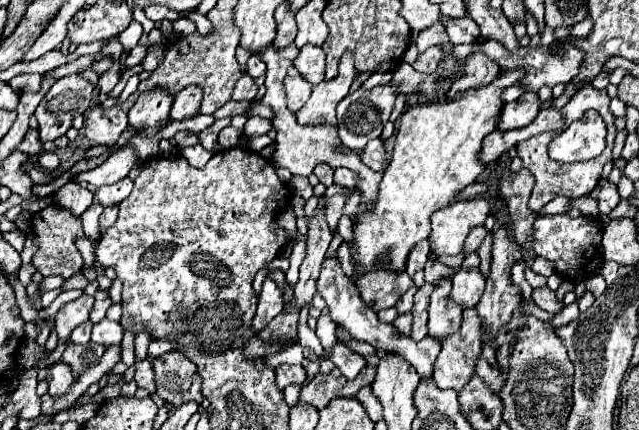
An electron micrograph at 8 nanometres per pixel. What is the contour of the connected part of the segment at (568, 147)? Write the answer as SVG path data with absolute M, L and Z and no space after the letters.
M587 111L549 143L549 157L559 163L587 161L605 149L607 123L597 111Z

